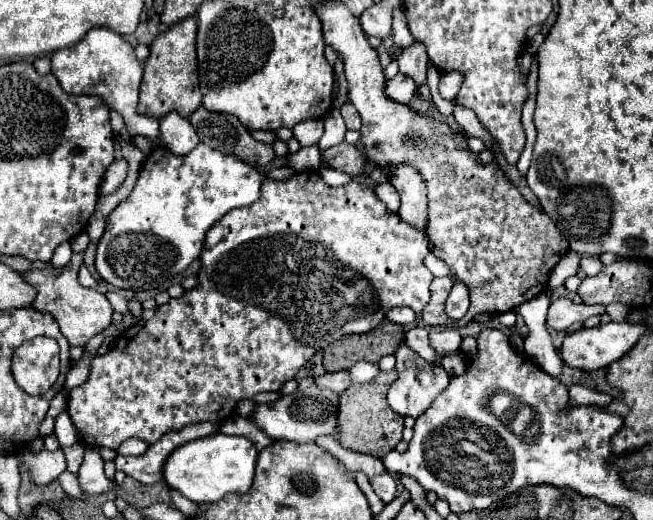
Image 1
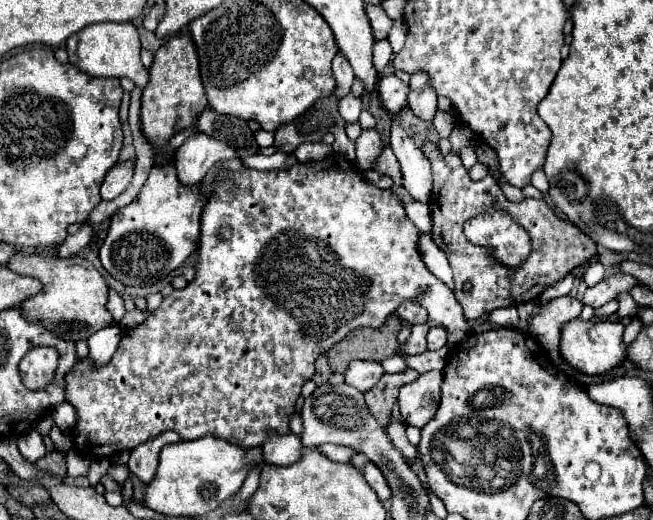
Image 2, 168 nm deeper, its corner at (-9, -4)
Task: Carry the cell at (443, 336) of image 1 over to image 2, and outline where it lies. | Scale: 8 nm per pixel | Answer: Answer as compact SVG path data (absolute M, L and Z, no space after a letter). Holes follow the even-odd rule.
M431 327L429 335L427 335L427 349L429 351L437 351L443 345L447 345L447 331L445 331L445 327Z

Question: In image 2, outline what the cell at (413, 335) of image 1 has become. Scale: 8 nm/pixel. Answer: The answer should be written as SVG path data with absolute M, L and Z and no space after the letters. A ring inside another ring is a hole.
M413 325L411 327L411 337L407 339L405 347L401 349L401 353L407 355L421 355L427 351L427 333L429 333L429 325Z

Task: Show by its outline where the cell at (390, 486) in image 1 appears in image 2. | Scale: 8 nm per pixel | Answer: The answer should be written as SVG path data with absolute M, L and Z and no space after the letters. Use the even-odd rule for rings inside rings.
M367 463L367 465L363 467L363 475L365 475L367 483L373 487L373 491L377 493L377 497L379 497L381 501L391 499L391 489L389 489L389 483L387 483L385 475L381 473L381 469L379 469L377 465Z

